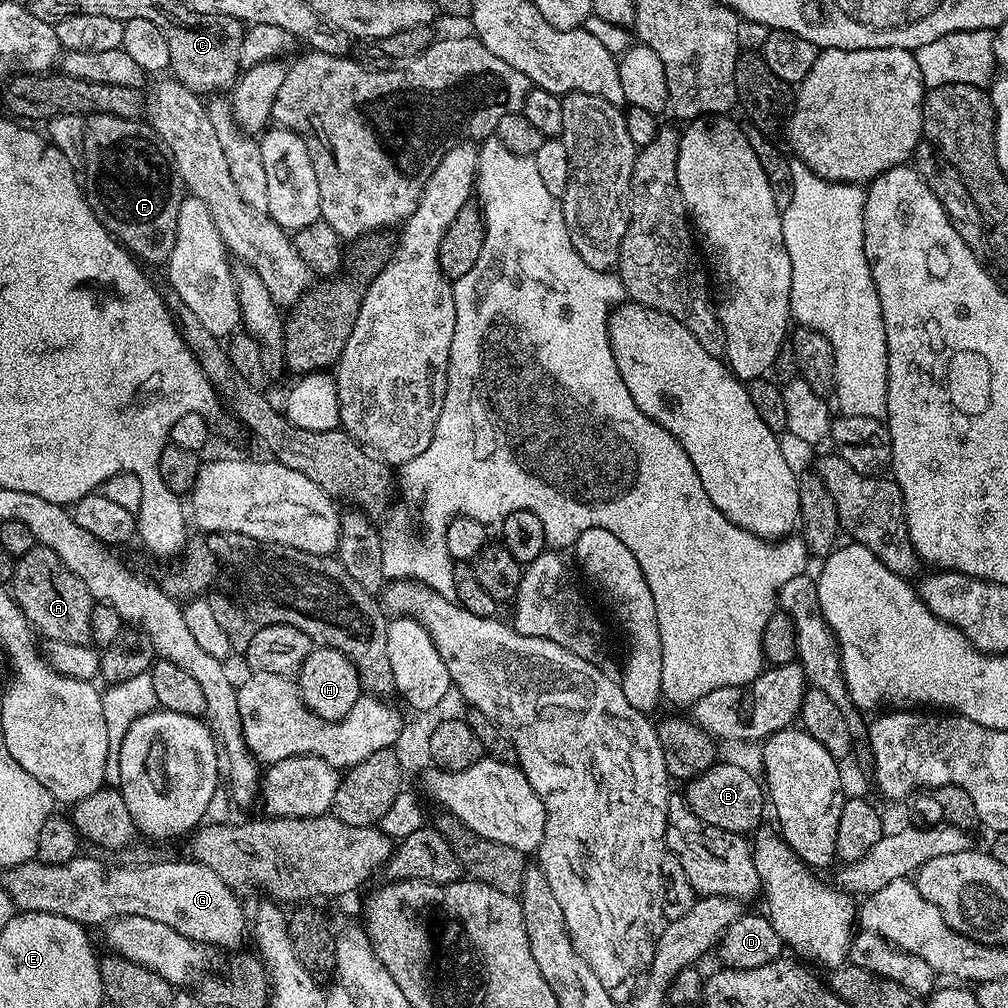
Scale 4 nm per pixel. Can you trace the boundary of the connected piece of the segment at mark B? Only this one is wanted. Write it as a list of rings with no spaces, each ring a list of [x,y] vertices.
[[[717,762],[710,770],[687,781],[688,808],[703,824],[709,824],[727,832],[755,833],[764,820],[762,819],[764,808],[766,812],[766,792],[761,781],[757,777],[756,780],[740,764]]]

